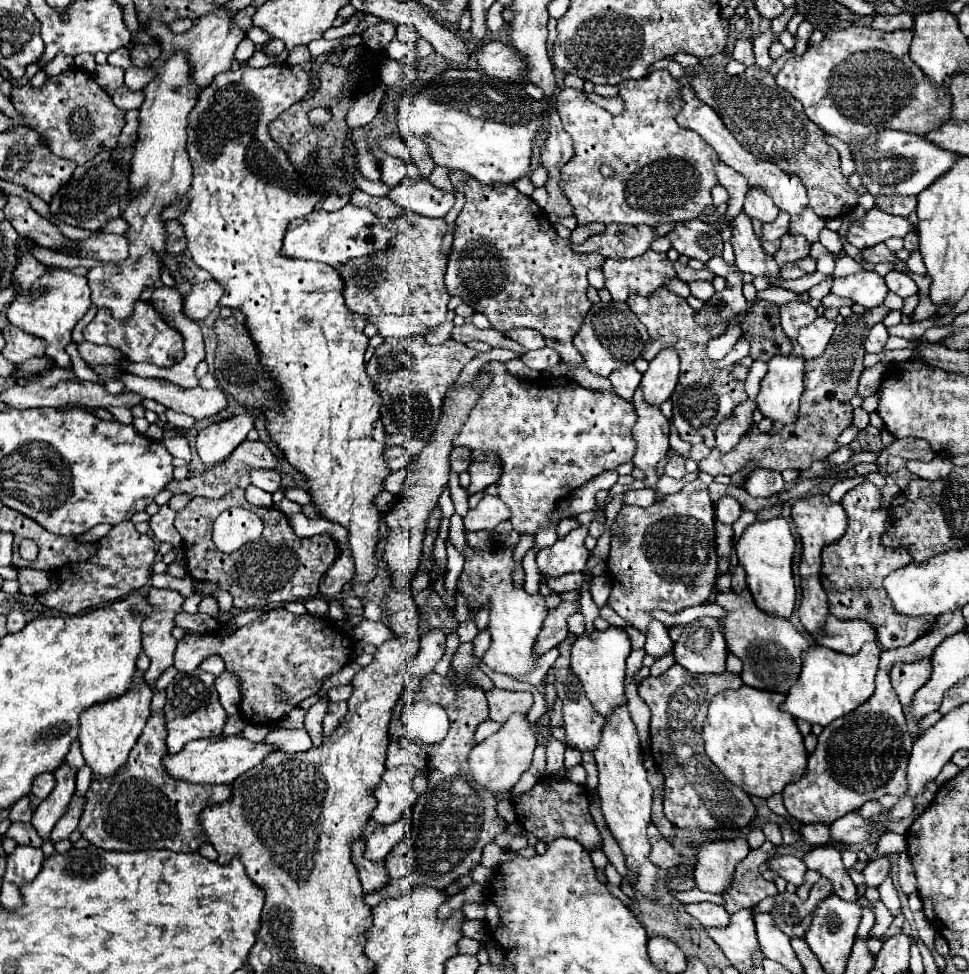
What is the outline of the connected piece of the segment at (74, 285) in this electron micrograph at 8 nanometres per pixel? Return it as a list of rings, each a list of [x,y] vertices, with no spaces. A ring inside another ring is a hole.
[[[50,268],[50,274],[38,280],[38,286],[46,288],[46,294],[40,298],[28,302],[26,298],[18,298],[8,308],[8,320],[10,324],[18,326],[20,330],[26,330],[32,336],[38,336],[46,342],[46,356],[50,356],[56,366],[72,368],[70,356],[66,354],[66,346],[72,342],[72,330],[78,324],[78,320],[88,312],[90,308],[90,288],[86,278],[72,274],[70,270],[62,268]]]

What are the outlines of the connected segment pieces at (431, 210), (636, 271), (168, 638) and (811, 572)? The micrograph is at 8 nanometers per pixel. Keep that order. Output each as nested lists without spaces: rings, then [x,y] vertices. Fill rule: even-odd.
[[[412,178],[400,182],[400,186],[394,186],[388,198],[414,214],[422,214],[428,218],[444,218],[456,202],[454,194],[438,190],[428,180]]]
[[[648,250],[642,256],[630,260],[606,258],[604,266],[606,290],[614,302],[626,302],[630,294],[650,296],[656,288],[662,288],[666,280],[676,278],[674,266],[664,252]]]
[[[150,588],[148,600],[154,606],[154,612],[142,622],[142,646],[152,660],[146,672],[146,682],[152,684],[168,666],[172,666],[176,650],[176,638],[172,636],[176,626],[174,616],[182,612],[184,596],[176,590]]]
[[[808,496],[798,500],[792,506],[792,520],[798,528],[798,534],[802,538],[802,560],[800,560],[800,576],[806,580],[810,576],[818,576],[822,568],[822,546],[838,542],[842,534],[846,532],[846,512],[842,504],[830,502],[828,496]]]

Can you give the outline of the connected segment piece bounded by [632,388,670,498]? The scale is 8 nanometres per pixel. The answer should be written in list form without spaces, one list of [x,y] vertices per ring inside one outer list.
[[[640,388],[636,390],[632,402],[634,402],[636,414],[638,414],[638,422],[634,424],[634,430],[632,430],[634,440],[638,442],[638,450],[632,458],[632,462],[636,468],[640,468],[644,472],[644,480],[642,480],[644,486],[650,488],[656,494],[656,498],[660,498],[660,492],[656,490],[656,484],[660,480],[656,466],[670,450],[670,444],[668,444],[670,424],[662,416],[660,408],[648,406],[644,402]]]

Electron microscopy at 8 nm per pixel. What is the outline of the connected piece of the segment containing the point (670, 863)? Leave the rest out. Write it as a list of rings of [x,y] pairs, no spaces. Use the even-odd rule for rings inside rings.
[[[654,824],[648,826],[648,838],[650,838],[650,844],[652,844],[650,860],[652,860],[656,866],[660,866],[660,868],[664,868],[664,870],[670,870],[670,868],[682,864],[684,858],[674,850],[674,846],[672,846],[670,842],[666,842],[666,840],[662,838],[662,834],[658,832],[658,828],[656,828]]]

